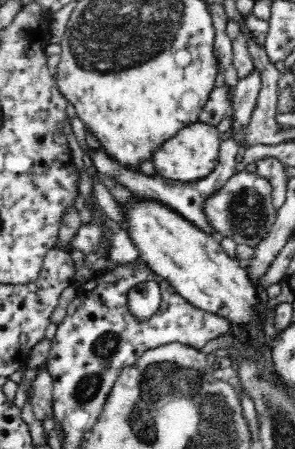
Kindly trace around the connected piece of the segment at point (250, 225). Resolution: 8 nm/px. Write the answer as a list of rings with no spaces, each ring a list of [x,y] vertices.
[[[240,168],[214,196],[204,202],[204,211],[212,221],[212,227],[224,237],[231,238],[238,245],[256,248],[269,238],[272,226],[278,220],[279,208],[272,203],[272,192],[272,185],[267,178]]]

